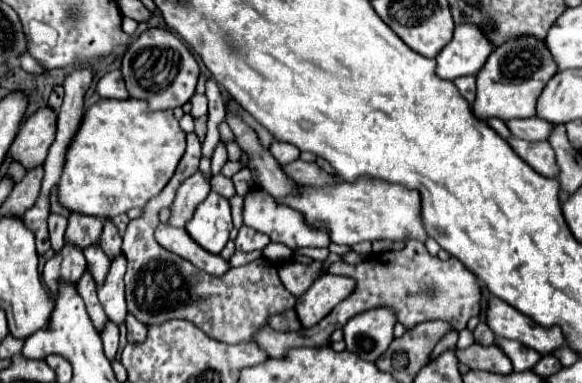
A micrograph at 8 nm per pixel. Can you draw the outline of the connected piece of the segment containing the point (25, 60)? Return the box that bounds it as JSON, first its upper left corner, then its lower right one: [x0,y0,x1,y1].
[20,53,44,73]

